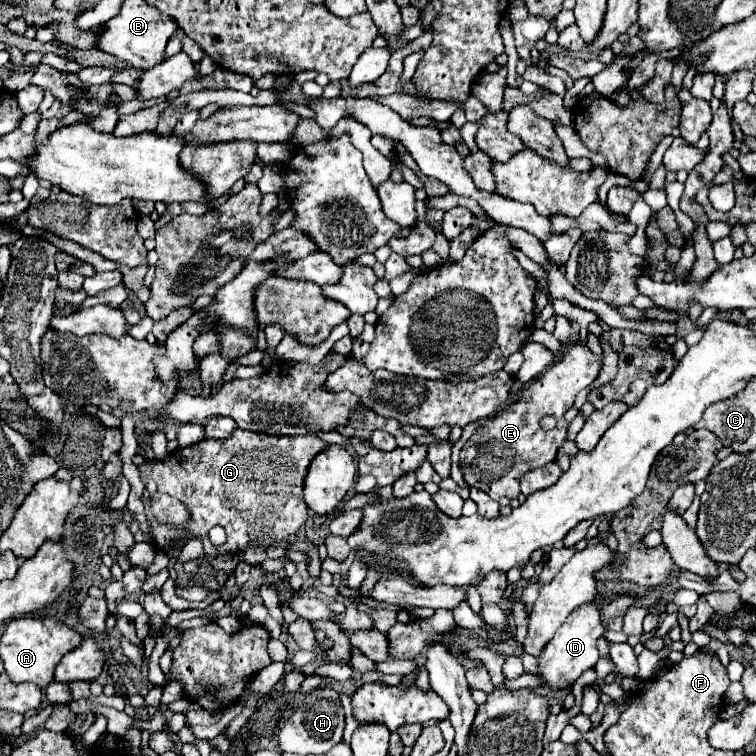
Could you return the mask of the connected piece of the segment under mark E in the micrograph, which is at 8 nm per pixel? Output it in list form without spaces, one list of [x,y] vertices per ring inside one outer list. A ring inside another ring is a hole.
[[[575,343],[573,347],[565,349],[563,357],[553,365],[553,369],[547,369],[541,377],[533,379],[529,383],[529,389],[521,393],[521,399],[517,403],[507,405],[503,413],[491,417],[465,443],[465,447],[461,449],[465,481],[489,493],[489,497],[493,497],[495,501],[515,499],[521,493],[519,485],[525,473],[555,461],[557,451],[565,441],[569,429],[569,423],[565,421],[563,415],[567,409],[573,407],[577,393],[595,381],[599,371],[601,371],[601,361],[587,347]],[[549,415],[557,419],[557,427],[545,431],[541,427],[541,419]],[[469,449],[473,449],[473,457],[471,463],[465,463],[469,457]]]

